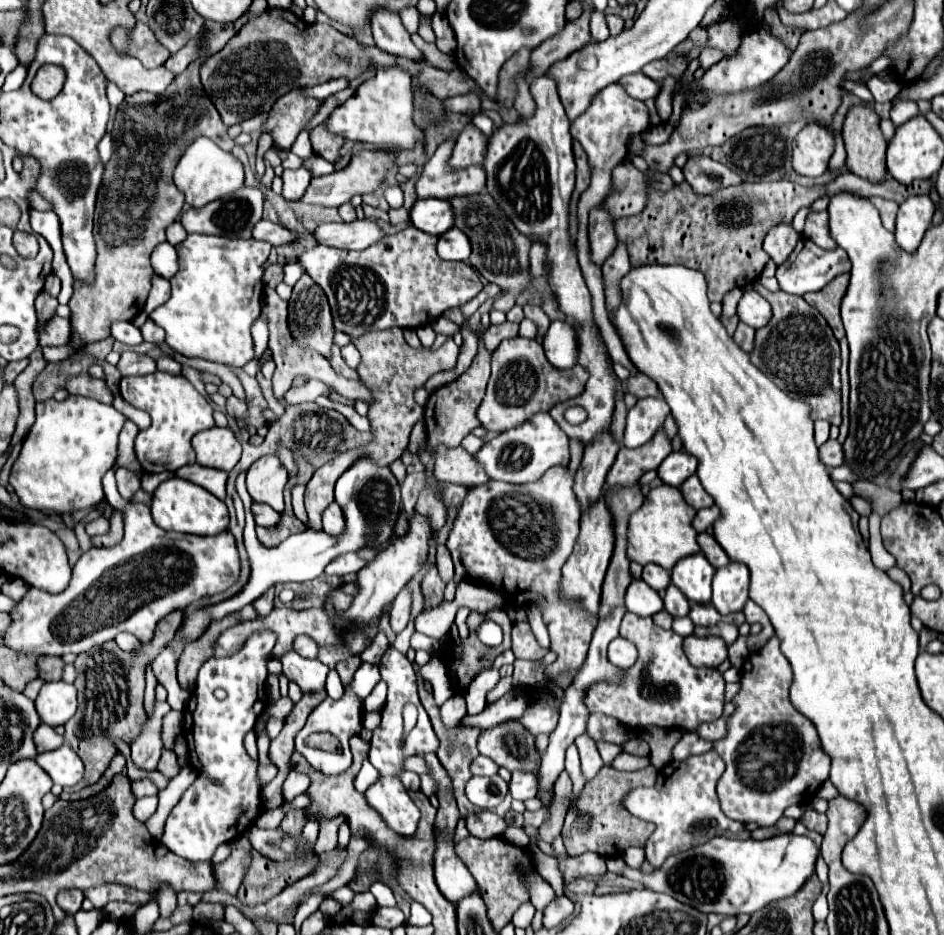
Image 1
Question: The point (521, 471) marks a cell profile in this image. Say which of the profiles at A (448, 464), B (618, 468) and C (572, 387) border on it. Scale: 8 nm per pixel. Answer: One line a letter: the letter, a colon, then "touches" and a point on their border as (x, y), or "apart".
A: touches (482, 467)
B: apart
C: touches (524, 421)

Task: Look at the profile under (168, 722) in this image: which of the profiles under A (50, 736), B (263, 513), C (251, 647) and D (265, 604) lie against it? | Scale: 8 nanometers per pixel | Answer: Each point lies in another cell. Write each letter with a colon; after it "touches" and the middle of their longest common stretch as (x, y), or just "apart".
A: apart
B: apart
C: touches (182, 722)
D: apart

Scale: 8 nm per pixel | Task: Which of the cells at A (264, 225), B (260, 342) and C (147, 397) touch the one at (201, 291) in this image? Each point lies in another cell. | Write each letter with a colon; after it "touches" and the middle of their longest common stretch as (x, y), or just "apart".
A: touches (262, 240)
B: touches (252, 337)
C: apart

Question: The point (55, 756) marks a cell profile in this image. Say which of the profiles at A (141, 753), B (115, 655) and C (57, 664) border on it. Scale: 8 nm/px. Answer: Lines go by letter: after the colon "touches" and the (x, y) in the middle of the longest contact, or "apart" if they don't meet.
A: apart
B: touches (80, 760)
C: apart

